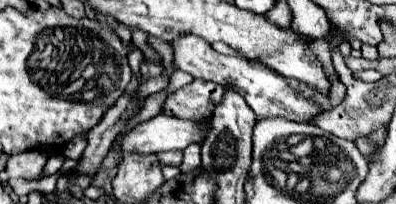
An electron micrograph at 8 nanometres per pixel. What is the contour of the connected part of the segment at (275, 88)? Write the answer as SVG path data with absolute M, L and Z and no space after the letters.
M179 35L179 39L169 43L173 47L173 55L175 55L175 67L181 71L191 73L197 79L209 79L215 83L225 83L229 87L235 87L245 101L249 103L249 107L255 111L257 119L267 119L267 117L285 117L289 121L299 121L299 123L307 123L311 117L319 115L321 109L311 103L309 99L301 97L299 93L295 93L283 77L275 75L273 71L269 71L267 67L259 67L249 63L243 57L231 57L231 55L221 55L217 53L211 45L207 45L205 39L199 39L197 35Z

